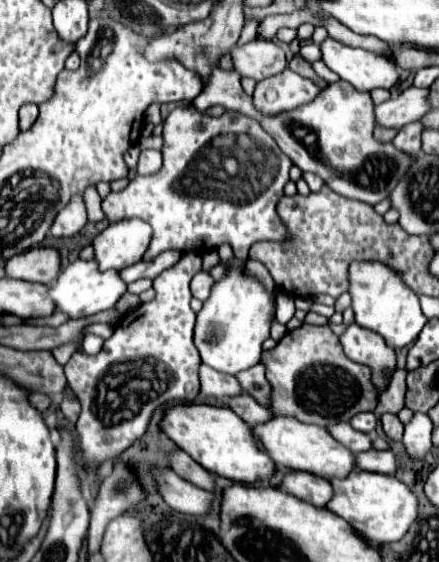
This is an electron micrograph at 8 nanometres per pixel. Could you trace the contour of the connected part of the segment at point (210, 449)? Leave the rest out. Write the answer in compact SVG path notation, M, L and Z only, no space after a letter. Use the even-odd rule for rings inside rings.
M178 404L166 410L160 426L186 454L190 454L204 468L212 470L216 476L242 484L262 484L276 472L272 458L258 448L252 428L228 406Z

